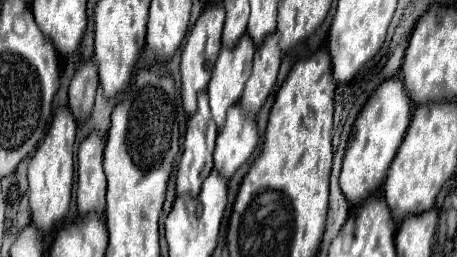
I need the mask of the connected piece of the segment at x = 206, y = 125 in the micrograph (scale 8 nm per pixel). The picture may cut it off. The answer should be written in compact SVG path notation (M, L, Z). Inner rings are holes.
M198 96L198 110L190 116L184 136L184 152L176 174L176 192L196 196L213 168L214 140L218 128L210 116L208 96Z

